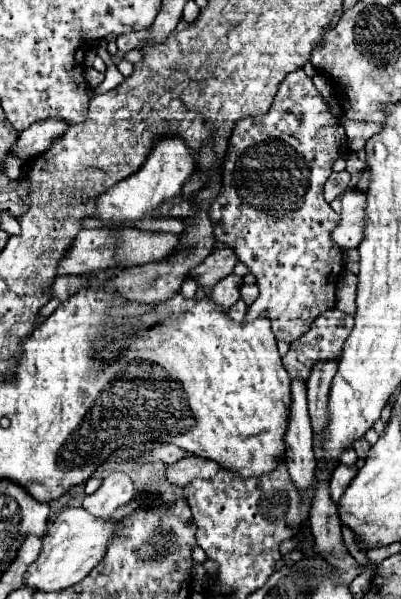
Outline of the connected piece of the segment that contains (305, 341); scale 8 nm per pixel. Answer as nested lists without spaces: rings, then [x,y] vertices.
[[[329,309],[325,313],[321,313],[309,327],[309,331],[305,335],[301,335],[301,339],[293,341],[291,343],[291,349],[289,353],[283,357],[283,365],[285,369],[289,371],[289,375],[297,375],[299,379],[307,381],[309,377],[309,371],[313,367],[315,361],[325,361],[325,359],[339,359],[341,355],[341,349],[343,349],[343,343],[347,339],[347,335],[351,333],[351,327],[353,327],[353,315],[347,315],[339,309]]]

